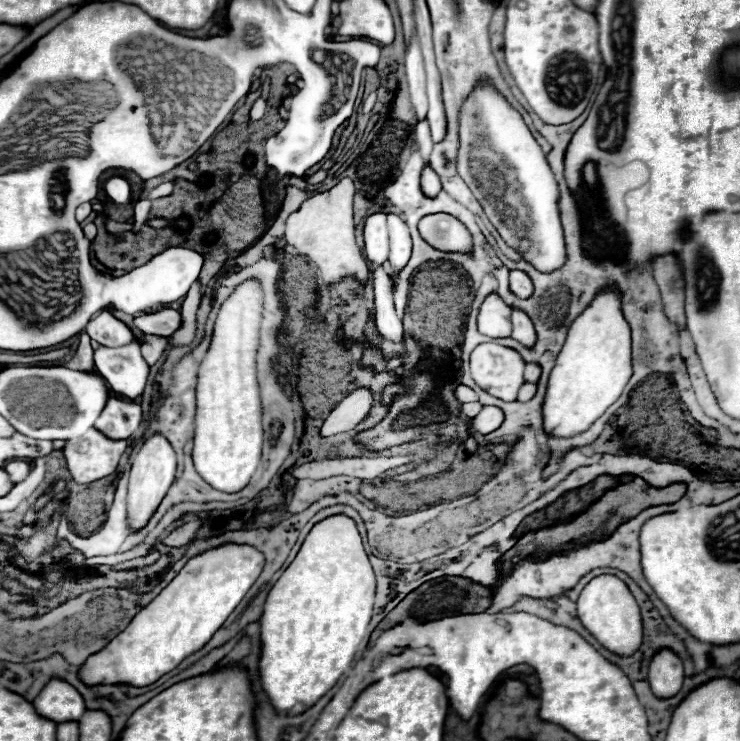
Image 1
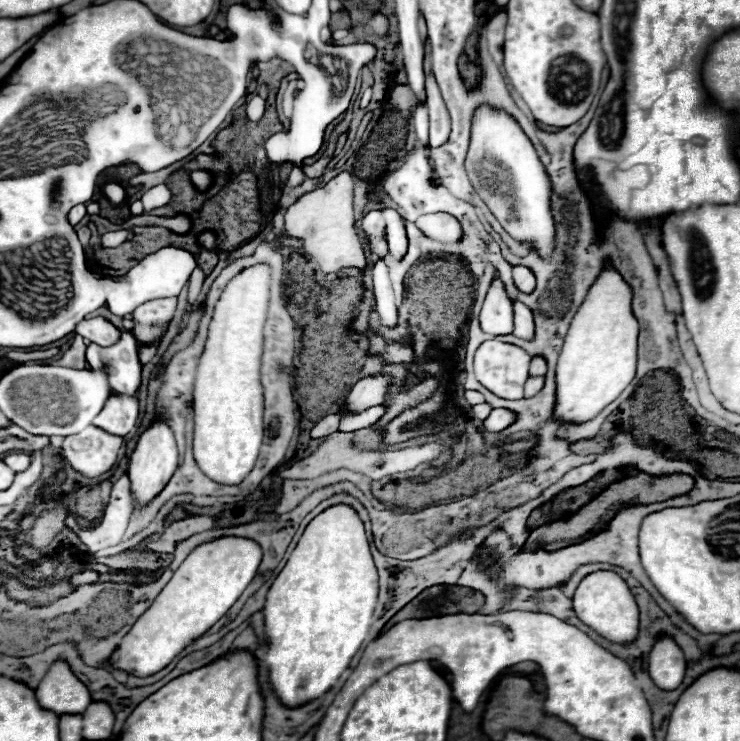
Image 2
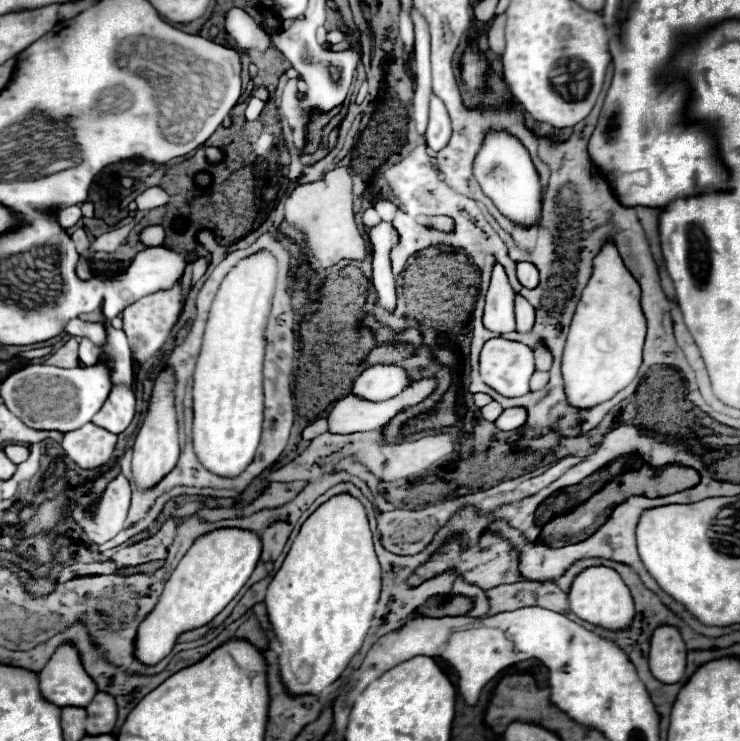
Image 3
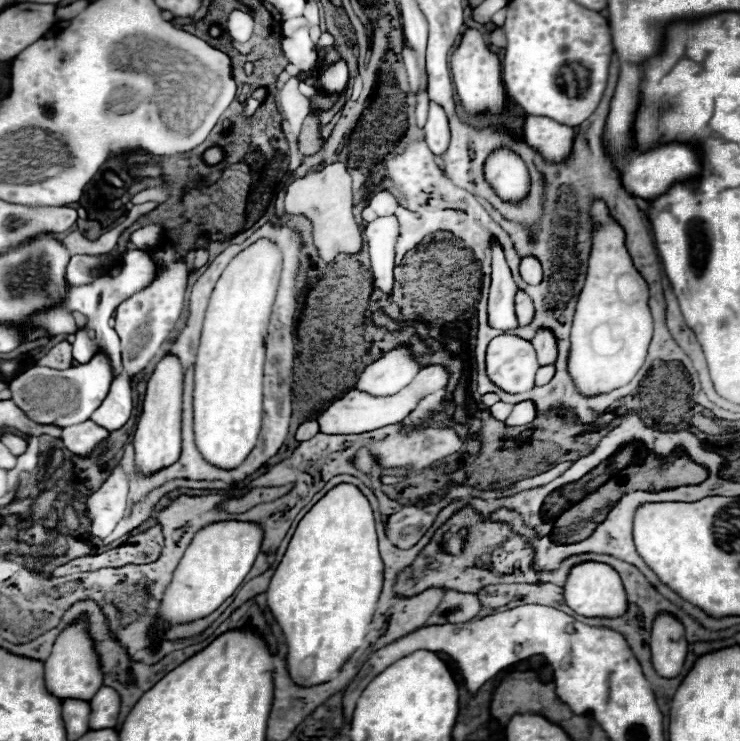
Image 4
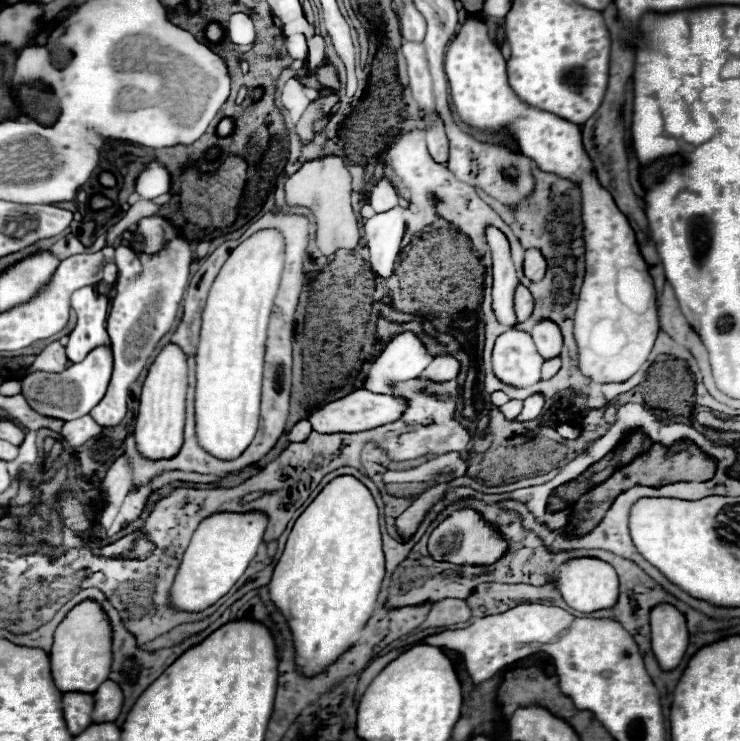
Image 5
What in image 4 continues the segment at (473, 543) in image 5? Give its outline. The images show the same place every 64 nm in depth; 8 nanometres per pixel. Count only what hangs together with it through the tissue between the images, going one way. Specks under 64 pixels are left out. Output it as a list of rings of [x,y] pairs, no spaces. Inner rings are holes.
[[[450,528],[442,536],[442,552],[446,552],[446,554],[460,554],[464,550],[466,538],[468,538],[468,530],[466,528]]]

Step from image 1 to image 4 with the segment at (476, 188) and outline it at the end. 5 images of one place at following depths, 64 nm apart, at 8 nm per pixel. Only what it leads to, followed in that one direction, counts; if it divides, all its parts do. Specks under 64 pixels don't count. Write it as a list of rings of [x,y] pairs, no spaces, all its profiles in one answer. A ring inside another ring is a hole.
[[[500,150],[486,162],[486,180],[502,198],[524,198],[530,188],[530,178],[518,154]]]

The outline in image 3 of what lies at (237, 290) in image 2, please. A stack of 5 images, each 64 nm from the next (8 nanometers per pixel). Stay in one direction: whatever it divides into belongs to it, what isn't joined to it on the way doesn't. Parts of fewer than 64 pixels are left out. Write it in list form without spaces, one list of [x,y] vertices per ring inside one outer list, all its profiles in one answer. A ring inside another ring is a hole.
[[[258,250],[252,256],[242,258],[222,280],[206,320],[206,332],[202,350],[194,368],[194,452],[198,460],[214,474],[238,476],[254,458],[262,436],[262,362],[264,362],[264,332],[270,316],[272,296],[276,288],[276,258],[268,250]]]

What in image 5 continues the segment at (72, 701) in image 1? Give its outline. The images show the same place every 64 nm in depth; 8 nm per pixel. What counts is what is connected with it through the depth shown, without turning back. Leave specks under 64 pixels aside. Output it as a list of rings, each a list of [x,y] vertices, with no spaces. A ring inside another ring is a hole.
[[[82,600],[58,624],[50,650],[50,666],[60,692],[96,692],[108,678],[112,666],[112,626],[108,614],[96,600]]]

